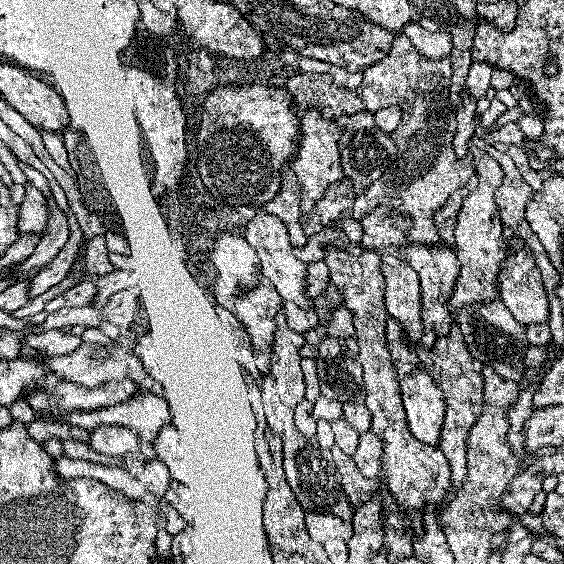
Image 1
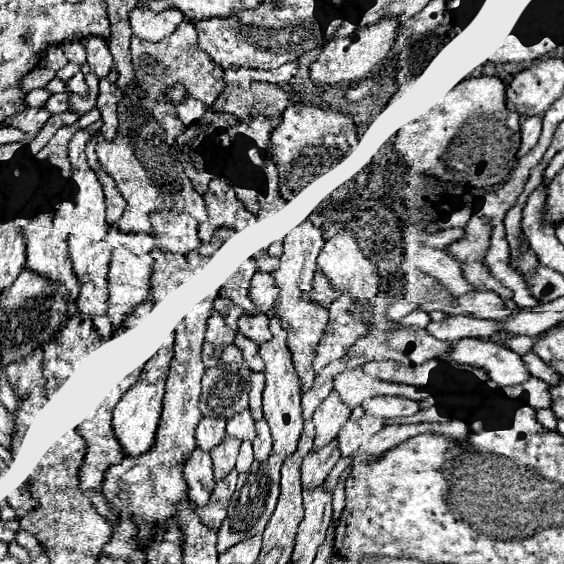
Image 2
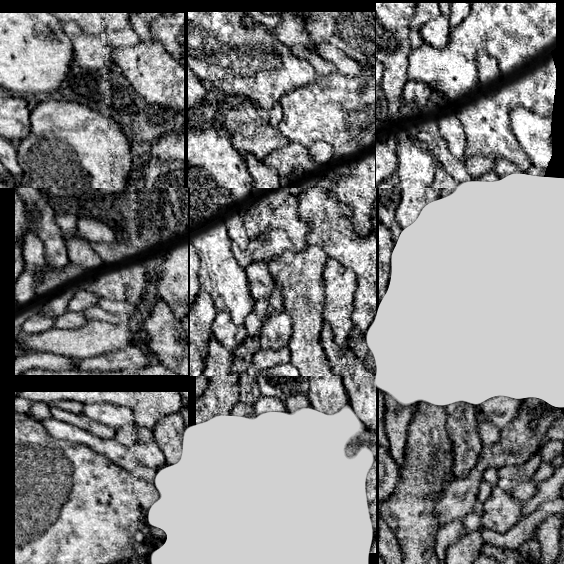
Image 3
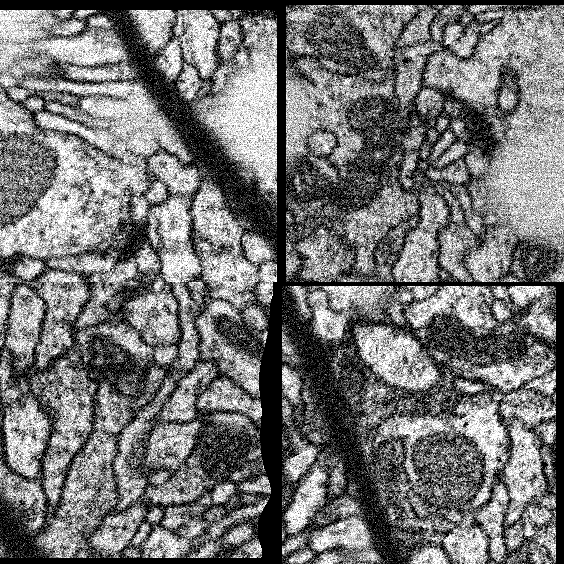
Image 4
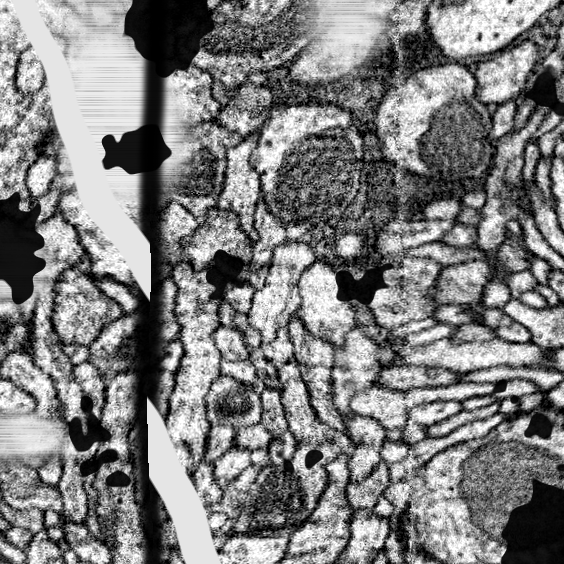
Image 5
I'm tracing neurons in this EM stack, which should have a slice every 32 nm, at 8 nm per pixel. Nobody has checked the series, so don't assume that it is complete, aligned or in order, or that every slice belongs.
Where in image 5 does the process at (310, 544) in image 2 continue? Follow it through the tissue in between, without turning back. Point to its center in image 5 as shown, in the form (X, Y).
(368, 536)

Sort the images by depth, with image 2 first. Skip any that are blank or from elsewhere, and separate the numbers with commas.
2, 1, 4, 3, 5

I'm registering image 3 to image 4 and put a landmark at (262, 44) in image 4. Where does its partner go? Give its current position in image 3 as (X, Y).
(291, 282)

